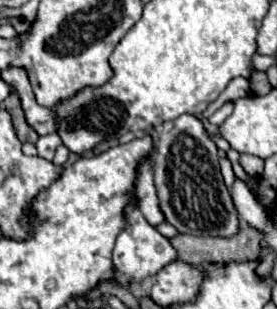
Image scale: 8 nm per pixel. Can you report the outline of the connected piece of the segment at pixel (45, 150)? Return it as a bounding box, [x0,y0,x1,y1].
[35,133,63,161]

